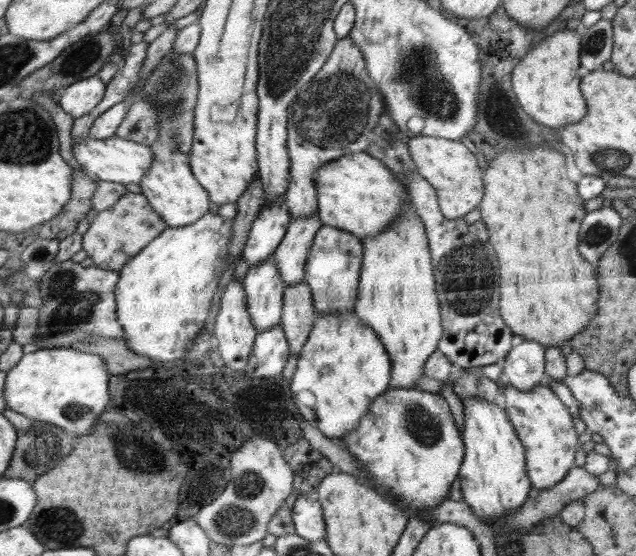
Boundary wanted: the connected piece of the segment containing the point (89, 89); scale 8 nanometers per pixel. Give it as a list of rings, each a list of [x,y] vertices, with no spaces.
[[[97,75],[74,82],[66,88],[66,94],[60,100],[62,110],[74,119],[85,117],[100,104],[104,90],[108,88]]]

